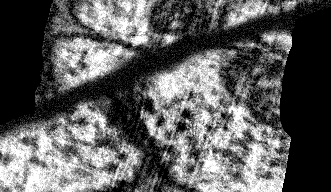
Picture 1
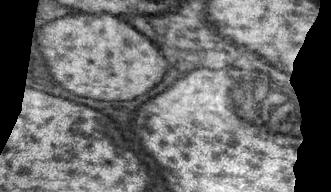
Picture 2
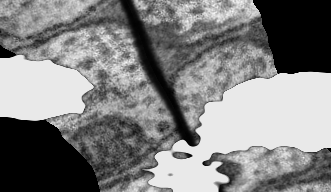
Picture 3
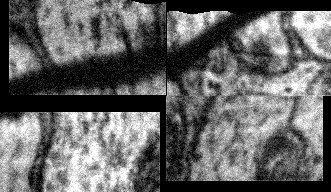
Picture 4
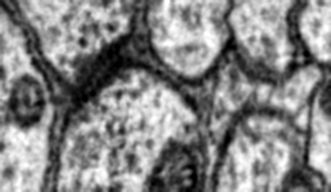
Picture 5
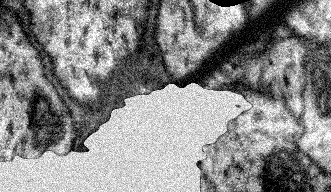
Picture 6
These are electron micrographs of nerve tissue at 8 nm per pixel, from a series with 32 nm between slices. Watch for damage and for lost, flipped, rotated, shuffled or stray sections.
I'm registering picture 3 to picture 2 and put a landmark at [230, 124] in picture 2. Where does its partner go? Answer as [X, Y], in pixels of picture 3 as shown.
[114, 110]

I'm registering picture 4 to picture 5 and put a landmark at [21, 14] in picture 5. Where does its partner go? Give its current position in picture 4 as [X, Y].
[41, 43]

